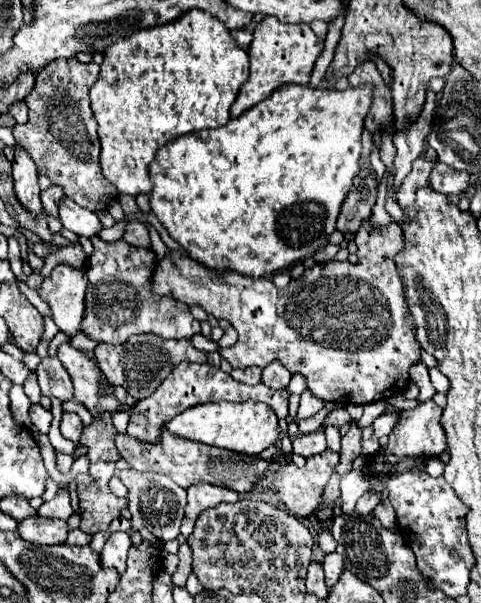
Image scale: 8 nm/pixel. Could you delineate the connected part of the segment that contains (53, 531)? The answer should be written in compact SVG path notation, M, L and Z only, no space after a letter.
M32 516L18 522L16 532L22 536L22 540L32 544L64 544L68 536L68 526L64 520Z

